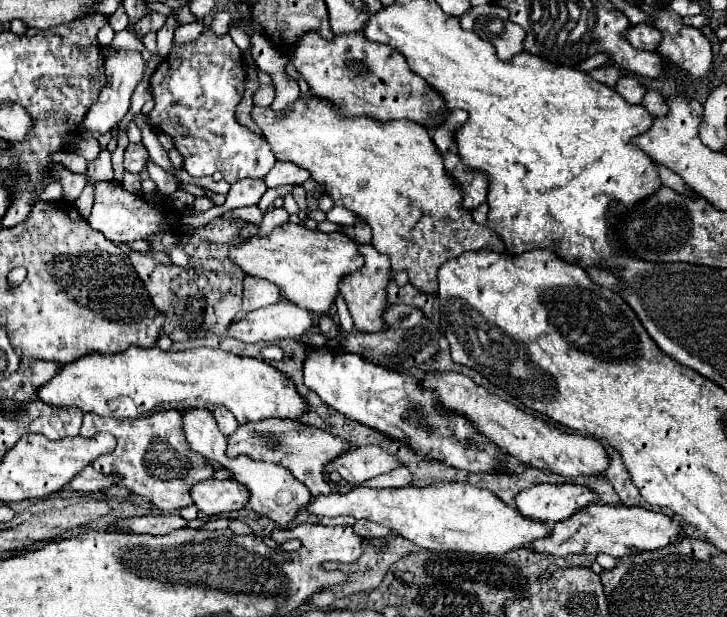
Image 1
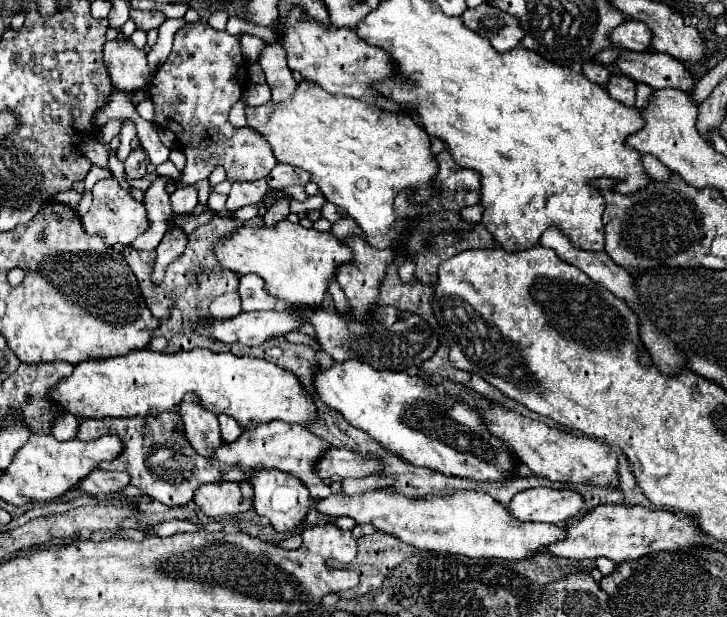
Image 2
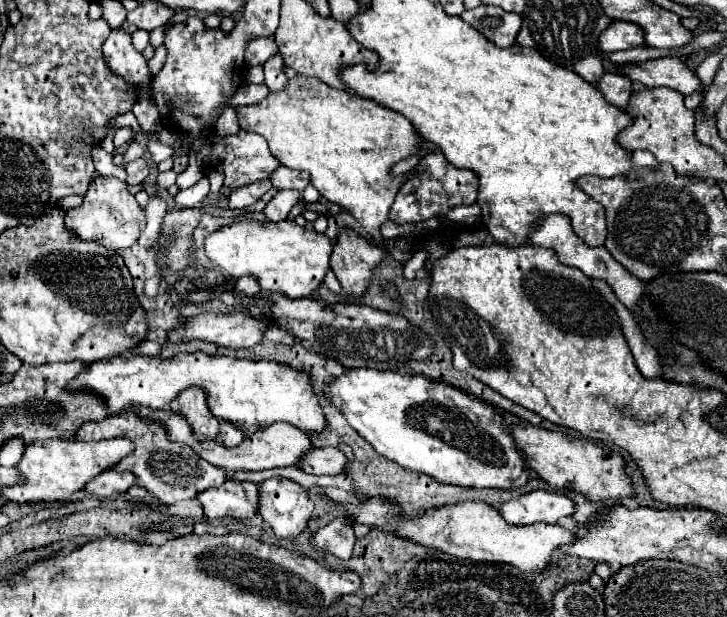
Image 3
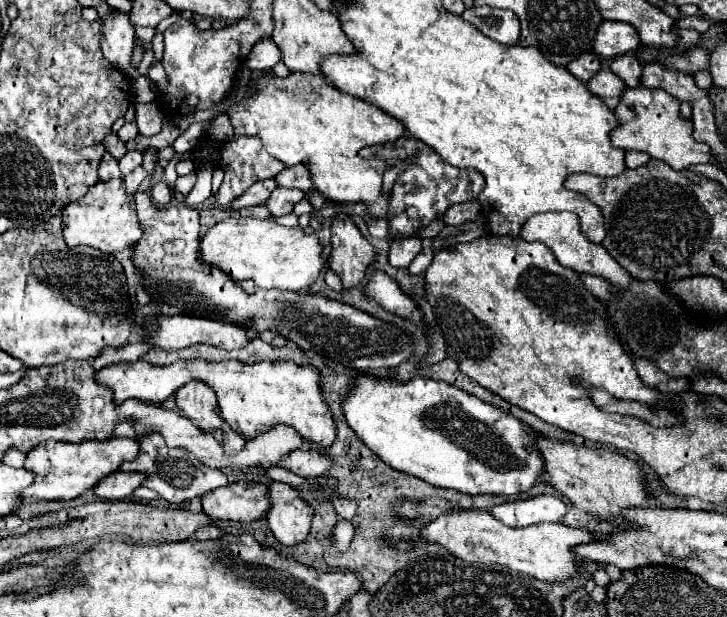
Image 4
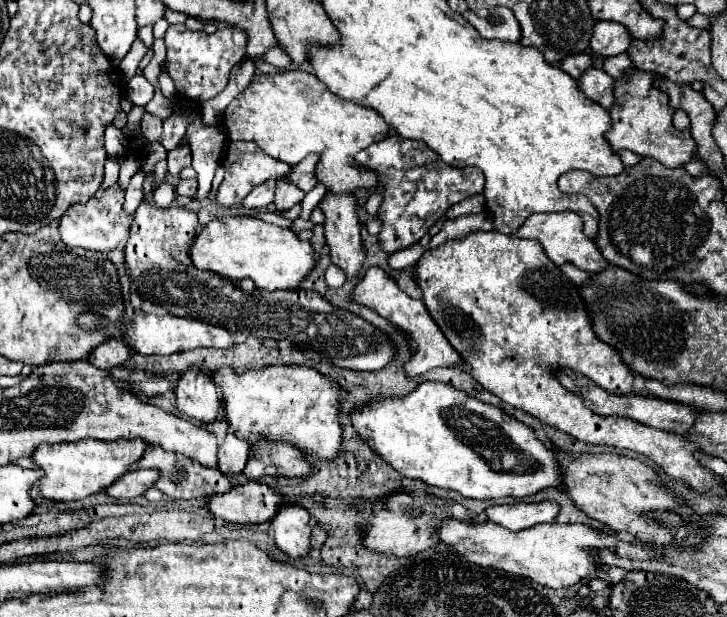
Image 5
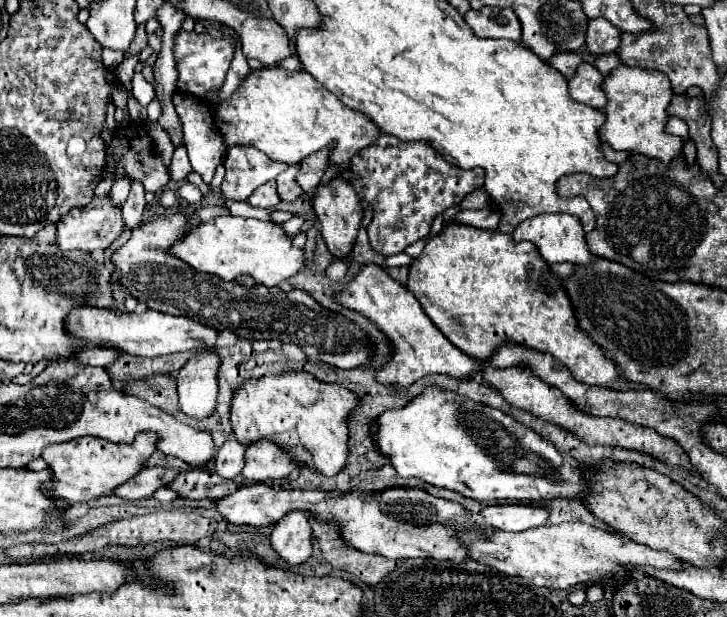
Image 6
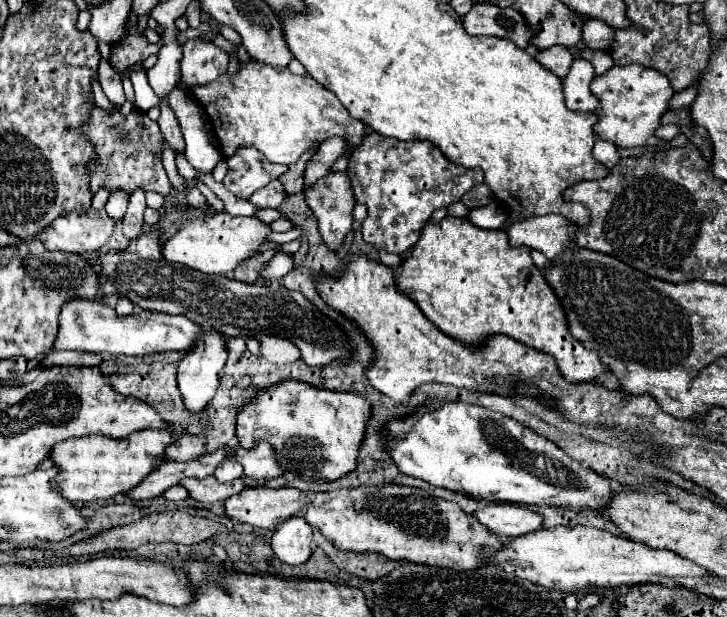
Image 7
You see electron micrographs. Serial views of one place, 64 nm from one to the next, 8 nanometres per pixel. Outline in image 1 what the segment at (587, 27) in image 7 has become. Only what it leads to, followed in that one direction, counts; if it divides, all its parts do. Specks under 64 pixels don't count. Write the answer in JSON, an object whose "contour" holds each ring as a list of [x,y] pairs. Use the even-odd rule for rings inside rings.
{"contour":[[[638,24],[630,26],[624,32],[624,38],[636,48],[636,50],[656,50],[660,44],[660,32],[652,28],[652,24]]]}

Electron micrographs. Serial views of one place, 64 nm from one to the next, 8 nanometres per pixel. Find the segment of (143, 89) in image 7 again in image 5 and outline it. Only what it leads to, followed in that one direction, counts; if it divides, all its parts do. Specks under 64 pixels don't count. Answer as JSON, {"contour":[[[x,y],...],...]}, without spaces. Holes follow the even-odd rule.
{"contour":[[[136,74],[130,82],[128,82],[128,96],[136,106],[146,106],[150,102],[150,96],[154,94],[152,84],[142,76]]]}

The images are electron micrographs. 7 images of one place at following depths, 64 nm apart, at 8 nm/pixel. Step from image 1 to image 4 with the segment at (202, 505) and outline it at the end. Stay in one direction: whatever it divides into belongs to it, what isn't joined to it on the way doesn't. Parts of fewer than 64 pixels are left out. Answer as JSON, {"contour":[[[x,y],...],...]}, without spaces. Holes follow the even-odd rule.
{"contour":[[[238,480],[202,496],[202,508],[210,518],[254,522],[268,514],[270,500],[260,482]]]}

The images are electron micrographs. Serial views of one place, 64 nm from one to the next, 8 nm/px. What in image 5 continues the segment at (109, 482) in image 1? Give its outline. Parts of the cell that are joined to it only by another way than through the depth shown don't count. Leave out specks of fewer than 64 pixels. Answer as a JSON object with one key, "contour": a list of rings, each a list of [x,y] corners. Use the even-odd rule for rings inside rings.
{"contour":[[[134,470],[124,474],[120,480],[116,480],[110,488],[106,488],[106,494],[112,498],[126,498],[132,500],[136,496],[142,496],[148,488],[154,486],[158,472],[156,470]]]}

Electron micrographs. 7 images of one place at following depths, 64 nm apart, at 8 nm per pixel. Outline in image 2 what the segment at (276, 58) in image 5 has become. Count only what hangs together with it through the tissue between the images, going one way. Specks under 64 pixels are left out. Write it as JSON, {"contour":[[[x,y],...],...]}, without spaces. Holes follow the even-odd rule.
{"contour":[[[250,34],[242,36],[242,52],[244,52],[244,58],[246,58],[248,64],[258,62],[262,48],[264,48],[264,40],[260,40],[256,36],[250,36]]]}

